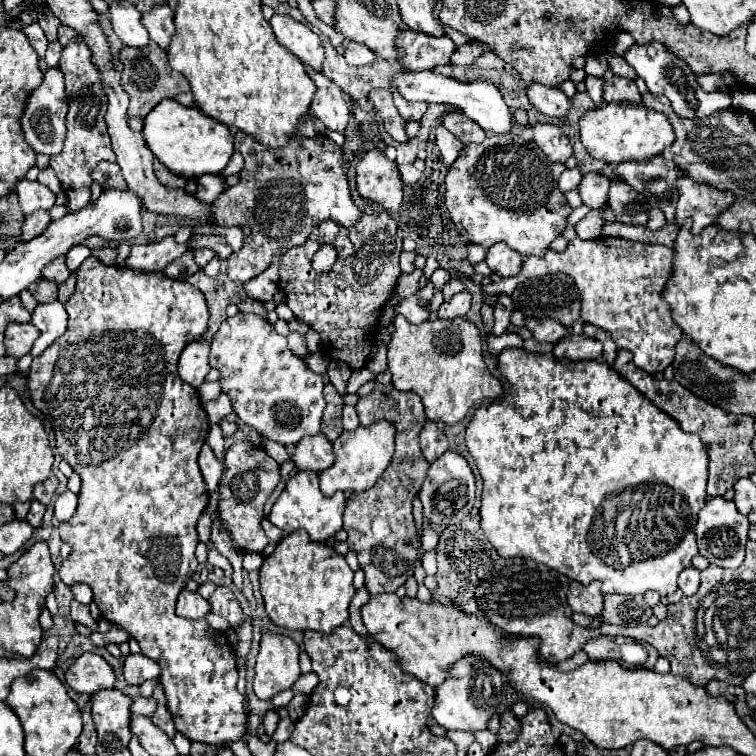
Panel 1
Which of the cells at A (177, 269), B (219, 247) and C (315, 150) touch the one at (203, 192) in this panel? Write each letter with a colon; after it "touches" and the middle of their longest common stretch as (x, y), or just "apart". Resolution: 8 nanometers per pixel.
A: apart
B: apart
C: touches (219, 195)

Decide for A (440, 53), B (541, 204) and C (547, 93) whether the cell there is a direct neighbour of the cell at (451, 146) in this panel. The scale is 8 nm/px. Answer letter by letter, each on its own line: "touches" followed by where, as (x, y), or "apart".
A: apart
B: touches (457, 157)
C: apart

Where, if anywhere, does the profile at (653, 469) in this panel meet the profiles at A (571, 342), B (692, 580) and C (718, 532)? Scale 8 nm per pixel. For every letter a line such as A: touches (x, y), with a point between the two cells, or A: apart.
A: touches (574, 360)
B: touches (678, 575)
C: touches (695, 525)

